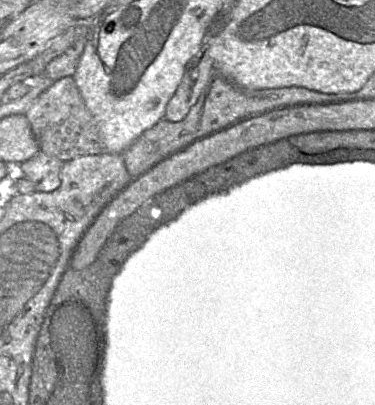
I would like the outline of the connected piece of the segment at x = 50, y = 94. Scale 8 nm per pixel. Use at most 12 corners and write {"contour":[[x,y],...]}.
{"contour":[[73,77],[25,112],[39,150],[63,162],[104,151]]}

